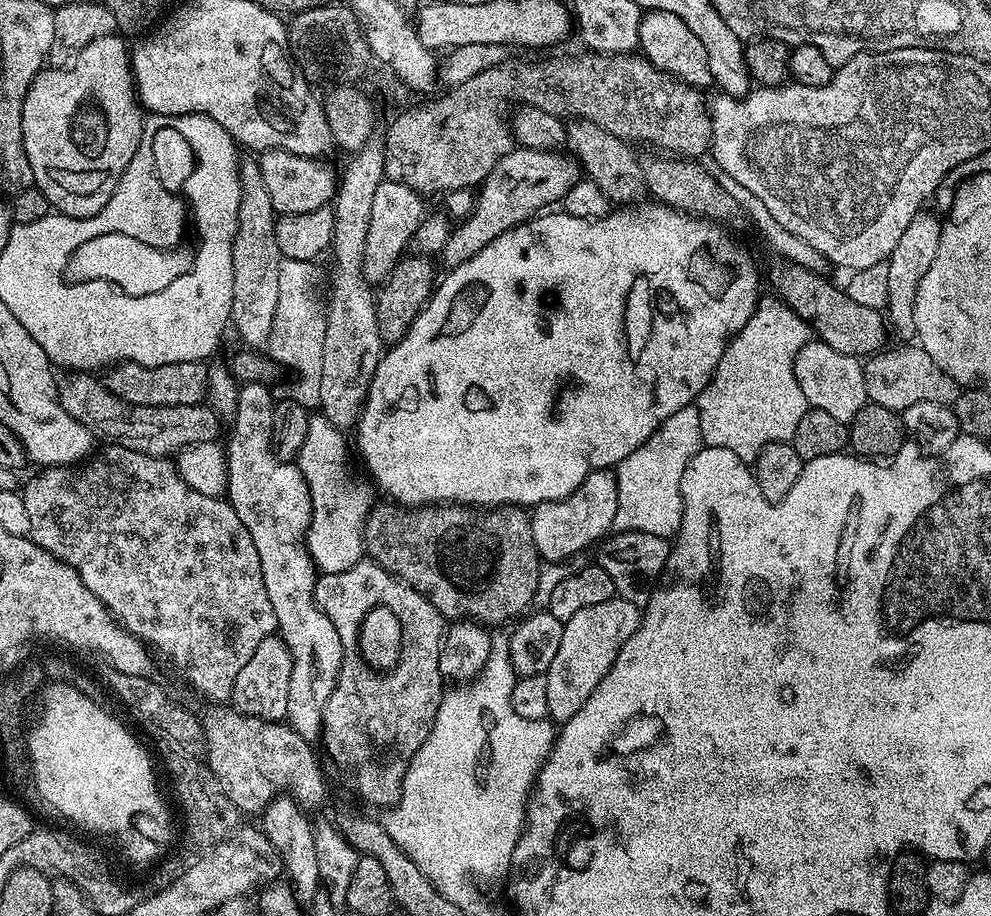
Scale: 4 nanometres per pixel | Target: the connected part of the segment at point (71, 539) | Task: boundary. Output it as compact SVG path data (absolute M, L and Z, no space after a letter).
M108 446L105 452L98 452L81 463L44 468L37 471L40 472L37 476L29 478L28 485L22 488L26 514L30 517L28 539L42 546L42 550L54 554L54 558L69 564L80 575L82 582L86 582L90 594L94 594L103 602L104 607L119 620L120 625L148 645L153 653L161 652L176 667L177 674L198 695L205 696L208 702L231 701L234 682L238 679L242 666L246 666L246 662L254 655L254 649L262 642L262 638L273 635L277 631L274 606L270 604L270 594L266 592L258 546L254 546L254 538L250 536L250 530L242 526L242 518L234 514L227 499L198 494L198 490L190 490L190 486L182 482L175 463L171 459L151 456L145 452L135 452L119 446Z

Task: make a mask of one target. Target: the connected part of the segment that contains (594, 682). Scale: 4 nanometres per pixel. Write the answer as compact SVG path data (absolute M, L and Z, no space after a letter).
M613 598L598 602L598 606L586 606L586 610L578 610L574 618L564 621L562 643L558 645L554 662L550 662L550 670L546 673L546 699L550 702L548 715L553 721L569 720L582 710L586 698L598 690L598 682L602 682L614 666L614 658L618 658L622 646L626 646L628 639L638 630L641 619L642 612L637 604Z

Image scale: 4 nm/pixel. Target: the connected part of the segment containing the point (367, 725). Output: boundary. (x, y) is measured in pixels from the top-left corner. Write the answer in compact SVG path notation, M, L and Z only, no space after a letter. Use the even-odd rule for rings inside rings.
M371 558L359 560L354 566L350 566L350 570L342 570L342 574L321 575L316 581L316 604L324 611L326 618L334 622L334 630L338 630L338 638L344 647L344 661L336 679L336 689L332 691L328 704L324 707L322 744L328 747L329 754L342 767L352 768L356 775L352 784L356 787L357 794L362 799L377 804L380 810L387 810L400 801L406 770L422 742L426 742L446 691L446 681L440 673L440 650L444 643L446 617L418 590L375 564ZM381 606L398 614L398 622L404 635L400 661L387 670L370 668L360 652L360 623L370 610Z

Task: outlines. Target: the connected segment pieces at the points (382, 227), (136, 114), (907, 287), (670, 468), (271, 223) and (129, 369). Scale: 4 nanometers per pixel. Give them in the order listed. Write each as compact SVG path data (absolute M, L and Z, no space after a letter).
M387 178L375 190L369 229L366 233L363 270L369 281L383 281L397 260L405 255L406 249L412 243L412 235L425 220L424 200L425 197L410 186Z
M116 34L103 36L87 44L67 66L42 70L22 102L22 134L35 187L46 194L57 213L65 216L98 214L114 194L126 166L130 166L130 158L140 149L146 116L132 79L130 48L123 42Z
M922 210L910 218L910 226L906 226L902 238L898 238L898 246L888 255L886 261L890 270L888 284L888 306L886 320L893 329L896 328L904 336L913 335L916 323L914 322L914 302L918 294L918 282L922 282L922 274L930 270L930 262L934 262L934 254L938 254L938 242L942 227L941 217L936 217L935 211Z
M690 403L670 414L670 418L666 418L666 422L634 450L634 454L617 464L614 471L618 482L618 514L614 514L613 529L675 537L684 513L684 499L680 493L682 474L703 444L702 418L695 403Z
M255 159L240 161L240 205L238 226L232 243L234 254L234 302L231 327L240 335L241 345L260 350L269 343L275 311L278 305L278 266L281 254L278 250L276 222L278 214L272 209L270 194L266 194L266 182L262 182L262 170Z
M124 360L103 373L102 383L122 402L134 406L190 406L205 403L208 394L207 363L170 362L166 366L142 366Z

